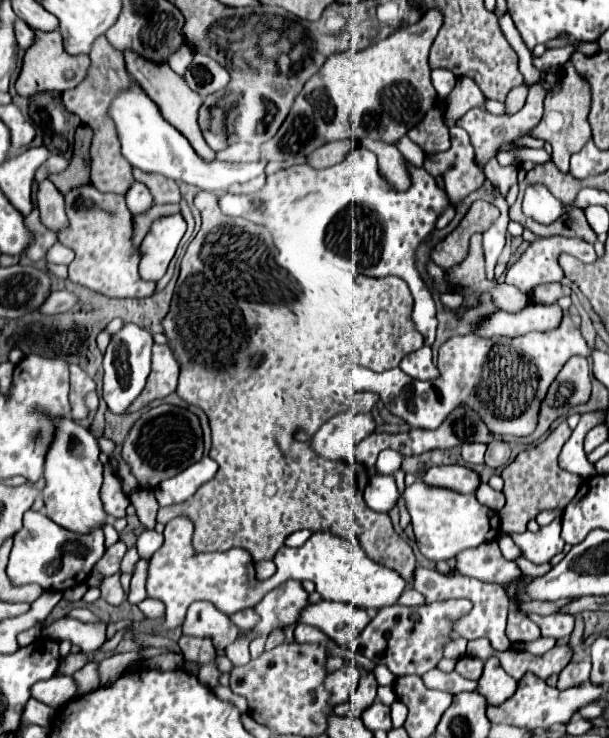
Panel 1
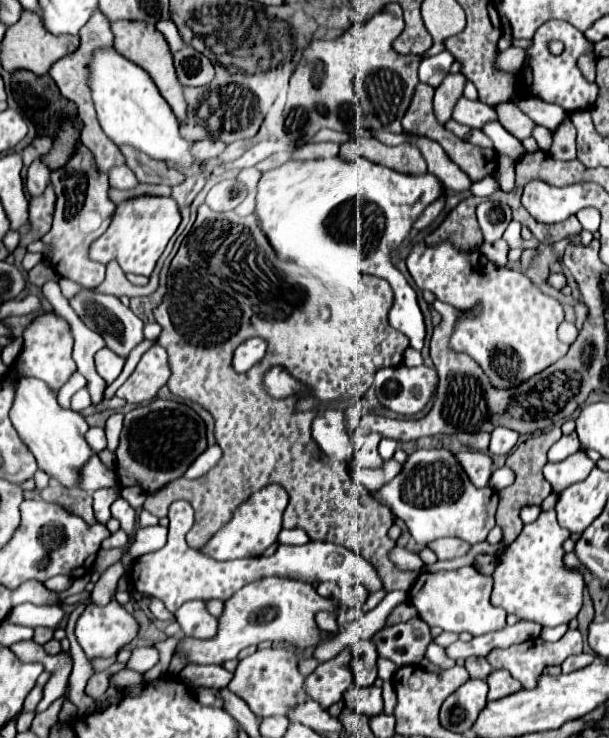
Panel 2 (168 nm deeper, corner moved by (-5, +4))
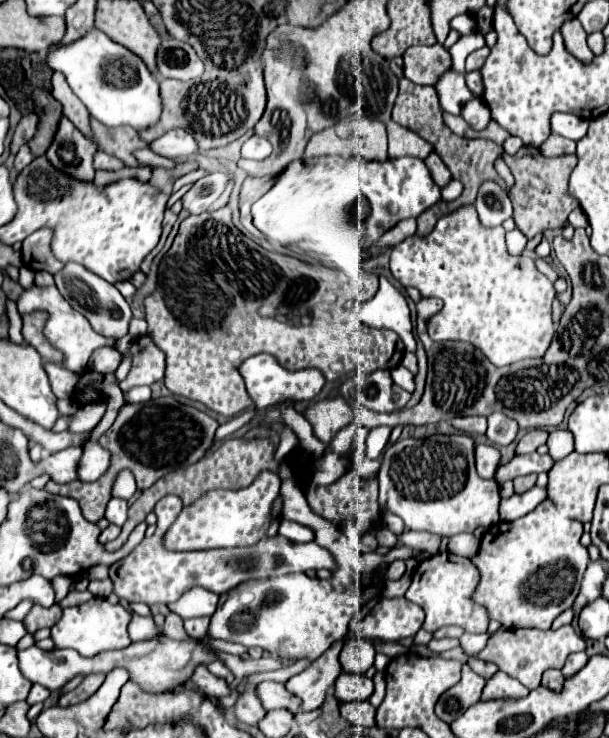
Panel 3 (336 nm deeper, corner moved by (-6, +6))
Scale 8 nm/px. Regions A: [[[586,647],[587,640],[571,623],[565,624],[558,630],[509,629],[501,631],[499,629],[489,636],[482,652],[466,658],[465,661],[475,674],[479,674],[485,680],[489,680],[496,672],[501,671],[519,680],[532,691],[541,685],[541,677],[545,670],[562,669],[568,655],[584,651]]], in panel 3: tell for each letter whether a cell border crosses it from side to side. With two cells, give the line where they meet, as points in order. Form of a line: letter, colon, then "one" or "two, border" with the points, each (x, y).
A: two, border (476, 657), (491, 661), (499, 670)

